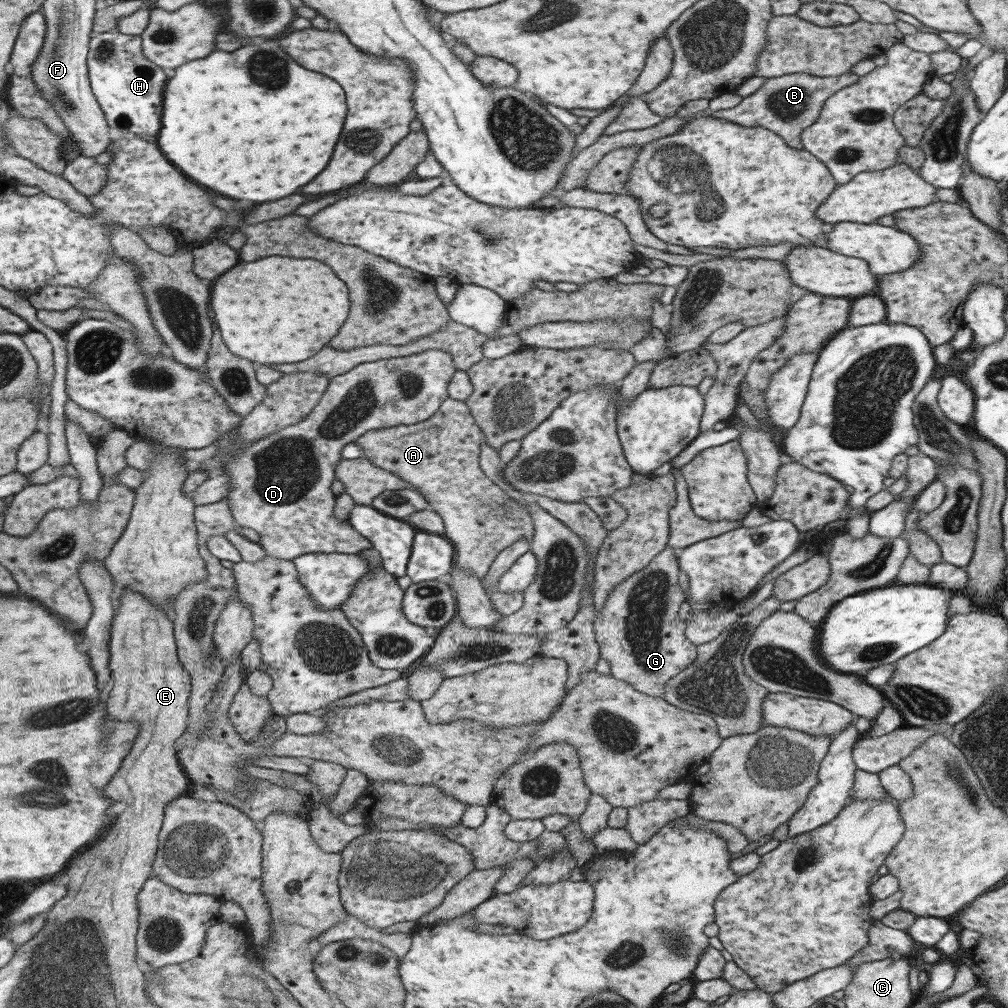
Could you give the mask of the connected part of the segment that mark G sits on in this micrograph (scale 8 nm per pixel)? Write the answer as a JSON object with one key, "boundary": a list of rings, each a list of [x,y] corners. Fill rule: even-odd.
{"boundary":[[[665,545],[647,566],[621,580],[607,593],[601,609],[595,612],[592,623],[600,658],[608,662],[609,674],[613,678],[625,681],[635,690],[654,697],[661,697],[661,691],[665,689],[665,682],[687,668],[697,654],[696,646],[684,636],[686,622],[677,616],[681,602],[686,600],[677,584],[677,572],[675,550]]]}

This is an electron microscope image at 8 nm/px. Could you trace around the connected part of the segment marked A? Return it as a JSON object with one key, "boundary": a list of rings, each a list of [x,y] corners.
{"boundary":[[[447,397],[429,418],[408,425],[397,425],[384,429],[367,430],[353,440],[361,449],[361,456],[371,464],[387,470],[416,488],[433,512],[441,519],[444,531],[441,533],[454,546],[454,564],[457,569],[469,572],[479,581],[491,567],[497,554],[521,537],[533,540],[533,528],[526,510],[504,495],[479,468],[479,446],[481,430],[463,401]]]}

